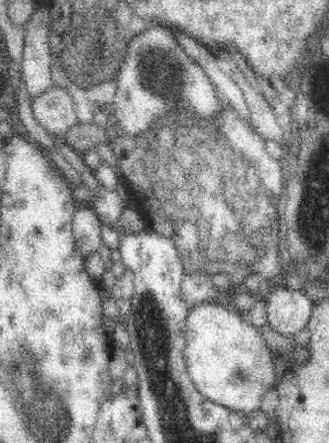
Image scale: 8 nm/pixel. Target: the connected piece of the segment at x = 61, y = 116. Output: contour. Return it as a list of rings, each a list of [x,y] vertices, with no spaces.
[[[54,84],[48,91],[32,97],[31,112],[36,123],[46,129],[46,133],[59,140],[64,139],[79,121],[74,112],[72,96],[66,88]]]

